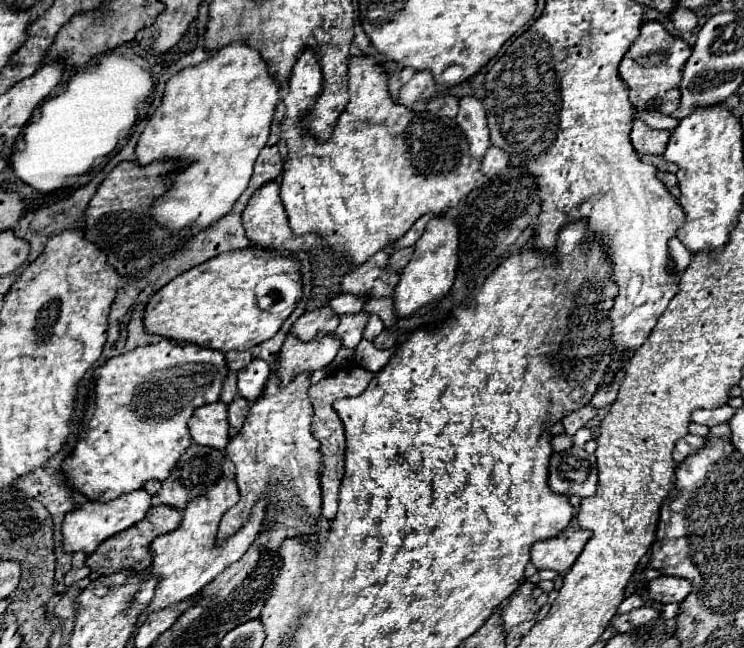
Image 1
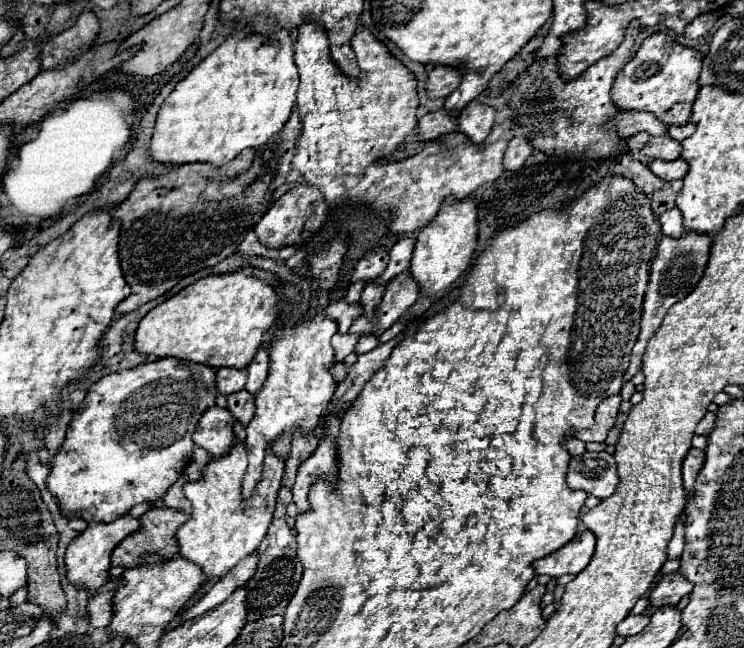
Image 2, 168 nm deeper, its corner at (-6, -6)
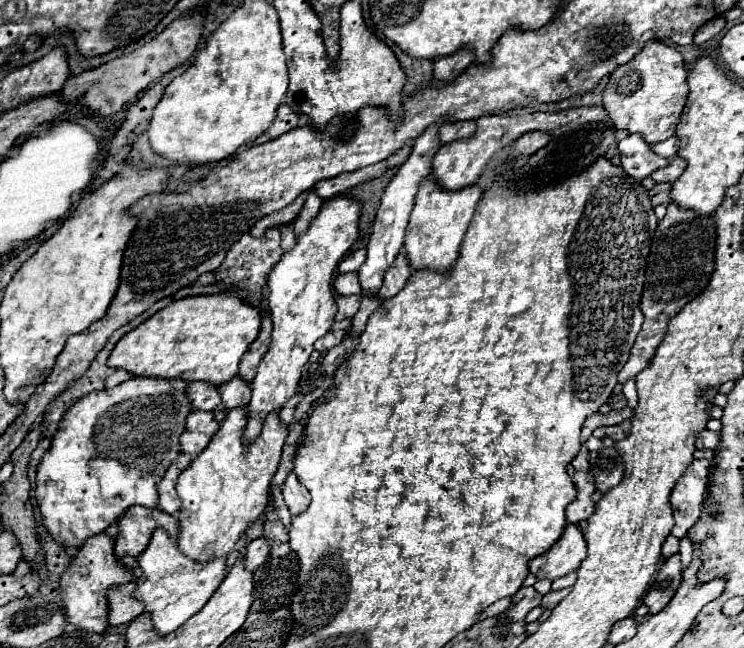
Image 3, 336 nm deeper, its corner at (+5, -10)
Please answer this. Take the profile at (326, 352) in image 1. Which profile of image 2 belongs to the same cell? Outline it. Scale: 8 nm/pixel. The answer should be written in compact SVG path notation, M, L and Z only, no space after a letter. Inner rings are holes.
M337 332L331 342L335 346L335 362L343 362L343 358L353 352L357 340L359 340L357 334L339 334Z

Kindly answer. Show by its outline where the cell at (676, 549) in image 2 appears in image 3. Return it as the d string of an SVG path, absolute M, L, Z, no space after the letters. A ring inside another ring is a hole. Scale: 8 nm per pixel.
M692 460L688 470L676 482L670 496L670 504L676 520L670 532L672 536L684 538L688 528L700 516L706 486L708 486L708 472L710 472L710 460Z

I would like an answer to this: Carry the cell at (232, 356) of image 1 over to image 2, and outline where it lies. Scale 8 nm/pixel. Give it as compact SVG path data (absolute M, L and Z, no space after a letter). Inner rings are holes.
M219 368L215 374L215 384L219 394L229 396L233 392L239 392L245 388L247 370L231 370L231 368Z

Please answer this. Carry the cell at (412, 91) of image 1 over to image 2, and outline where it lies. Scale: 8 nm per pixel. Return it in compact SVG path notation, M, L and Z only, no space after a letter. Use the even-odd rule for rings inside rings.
M435 66L427 78L429 98L447 98L461 84L461 72L453 66Z

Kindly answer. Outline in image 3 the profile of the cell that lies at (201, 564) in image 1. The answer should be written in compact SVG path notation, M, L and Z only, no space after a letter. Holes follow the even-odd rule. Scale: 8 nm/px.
M230 410L226 414L226 420L220 424L220 430L212 436L206 450L200 452L192 460L192 464L180 472L180 478L176 482L176 492L182 500L182 508L180 508L180 530L182 532L178 536L178 548L194 562L208 562L210 558L226 558L234 550L234 544L240 540L240 536L248 530L248 526L262 516L268 504L270 482L278 468L288 430L286 430L286 424L282 424L276 418L276 412L274 412L266 418L260 436L248 446L248 450L244 450L242 448L244 426L246 426L246 410Z

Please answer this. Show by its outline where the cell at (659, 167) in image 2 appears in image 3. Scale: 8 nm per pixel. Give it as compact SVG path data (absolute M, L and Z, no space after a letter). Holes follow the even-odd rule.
M674 158L666 168L660 168L652 174L654 182L674 182L686 168L686 162L682 158Z

